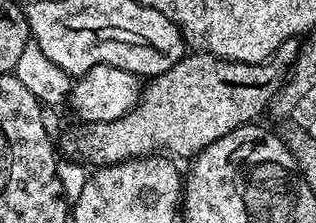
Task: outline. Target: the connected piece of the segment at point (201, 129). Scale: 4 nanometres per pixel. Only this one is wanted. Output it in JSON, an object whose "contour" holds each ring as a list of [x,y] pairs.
{"contour":[[[287,40],[275,57],[263,64],[219,60],[217,56],[210,56],[206,52],[186,54],[174,66],[170,66],[170,70],[147,81],[134,110],[114,122],[81,127],[81,132],[76,136],[76,152],[82,159],[89,160],[92,166],[120,164],[123,160],[137,160],[157,153],[167,153],[172,158],[195,157],[196,153],[210,146],[210,142],[230,134],[230,130],[253,123],[257,119],[256,115],[269,107],[279,93],[281,84],[285,82],[289,65],[296,57],[297,47],[296,40]]]}

